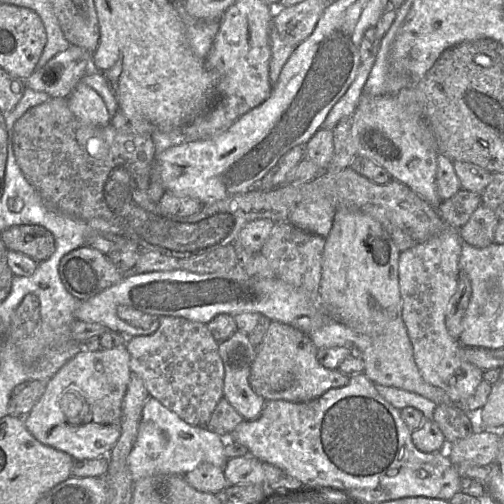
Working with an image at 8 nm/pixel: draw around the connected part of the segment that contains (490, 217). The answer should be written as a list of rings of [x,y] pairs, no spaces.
[[[481,204],[459,229],[460,237],[463,242],[473,247],[487,247],[494,243],[494,231],[499,221],[493,210]]]

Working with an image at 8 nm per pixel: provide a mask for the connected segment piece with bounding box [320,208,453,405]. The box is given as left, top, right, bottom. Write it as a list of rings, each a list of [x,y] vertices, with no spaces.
[[[339,208],[332,229],[325,239],[320,281],[320,301],[333,321],[371,338],[369,348],[362,357],[365,374],[374,384],[390,386],[419,394],[437,405],[453,403],[447,393],[426,382],[416,365],[412,344],[402,319],[402,297],[399,283],[400,250],[380,222],[371,216],[350,208]]]

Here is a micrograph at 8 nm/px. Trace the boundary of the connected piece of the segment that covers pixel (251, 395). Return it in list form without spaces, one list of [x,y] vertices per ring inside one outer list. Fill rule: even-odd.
[[[237,330],[229,339],[219,343],[225,376],[223,397],[246,421],[260,417],[266,400],[251,387],[249,376],[257,348],[252,345],[248,334]]]

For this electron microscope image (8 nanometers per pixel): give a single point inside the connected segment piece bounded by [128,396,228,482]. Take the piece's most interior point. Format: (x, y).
(165, 444)

